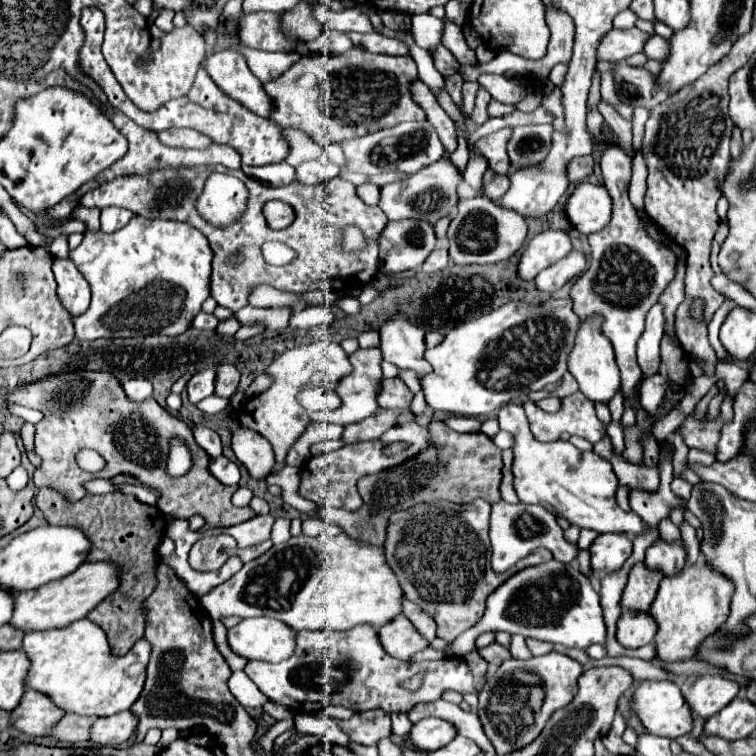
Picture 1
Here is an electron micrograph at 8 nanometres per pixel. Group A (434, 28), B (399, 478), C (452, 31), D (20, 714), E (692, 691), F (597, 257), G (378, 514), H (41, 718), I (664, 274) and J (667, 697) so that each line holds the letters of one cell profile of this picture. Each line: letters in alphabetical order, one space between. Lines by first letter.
A
B G
C
D H
E
F I
J

